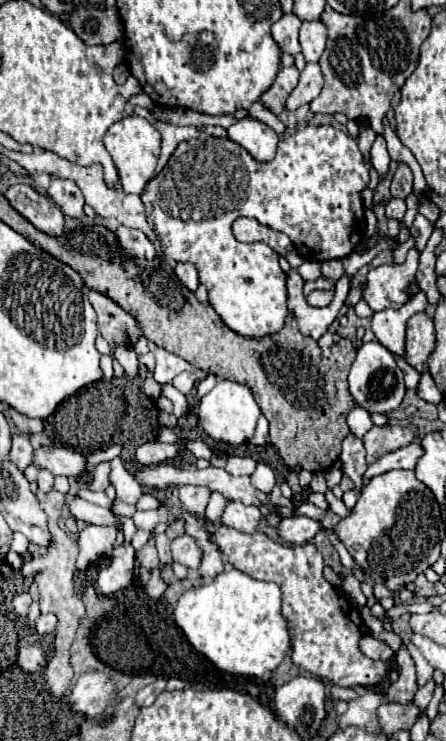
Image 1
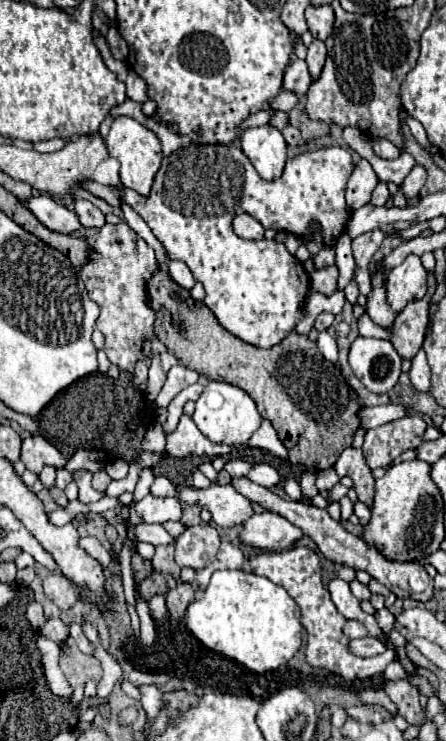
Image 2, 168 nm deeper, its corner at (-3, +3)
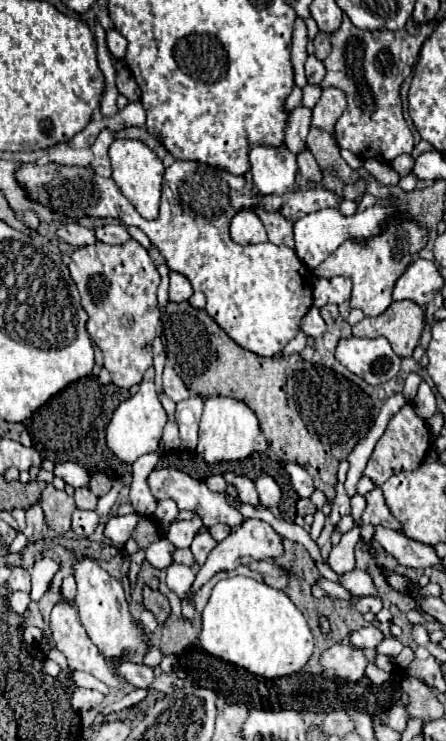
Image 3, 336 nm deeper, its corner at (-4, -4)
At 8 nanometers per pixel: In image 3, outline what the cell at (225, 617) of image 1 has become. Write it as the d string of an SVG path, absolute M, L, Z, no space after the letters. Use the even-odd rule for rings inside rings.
M240 575L222 579L214 585L210 601L202 611L202 631L198 641L210 655L266 679L300 671L312 657L314 647L306 617L284 591Z

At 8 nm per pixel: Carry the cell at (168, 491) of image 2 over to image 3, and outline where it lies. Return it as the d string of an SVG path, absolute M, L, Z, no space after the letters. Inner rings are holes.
M164 499L164 501L158 501L158 507L156 507L156 513L154 513L158 519L164 519L166 525L170 525L176 515L178 515L178 507L172 499Z

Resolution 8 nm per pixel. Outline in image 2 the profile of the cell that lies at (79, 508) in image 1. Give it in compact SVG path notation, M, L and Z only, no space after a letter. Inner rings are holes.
M139 524L135 526L135 532L137 532L137 538L141 542L149 542L153 546L161 546L161 544L173 544L175 538L167 534L167 530L161 526L161 524Z

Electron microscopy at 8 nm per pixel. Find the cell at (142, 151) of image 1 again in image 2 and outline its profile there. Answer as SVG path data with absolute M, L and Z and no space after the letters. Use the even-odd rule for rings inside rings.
M117 116L111 124L107 138L105 138L105 144L107 144L109 156L117 158L119 164L121 164L121 168L119 168L121 184L139 192L141 196L149 196L153 178L155 178L155 174L159 172L159 166L161 166L159 138L149 128L143 128L137 120L127 118L127 116Z

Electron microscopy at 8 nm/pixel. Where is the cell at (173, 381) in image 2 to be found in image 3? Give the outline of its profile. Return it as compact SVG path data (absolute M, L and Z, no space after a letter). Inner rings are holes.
M166 367L164 369L164 375L162 375L162 381L164 381L164 393L172 399L172 401L182 401L182 399L188 399L190 397L190 391L188 387L184 385L184 381L176 375L176 371L172 367Z

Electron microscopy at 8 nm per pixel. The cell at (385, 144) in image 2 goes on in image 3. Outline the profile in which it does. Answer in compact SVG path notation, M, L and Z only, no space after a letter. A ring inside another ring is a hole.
M400 155L400 157L396 157L396 159L390 163L390 167L392 167L400 177L404 177L404 175L408 175L408 173L412 171L412 163L414 163L414 159L412 159L410 155Z

